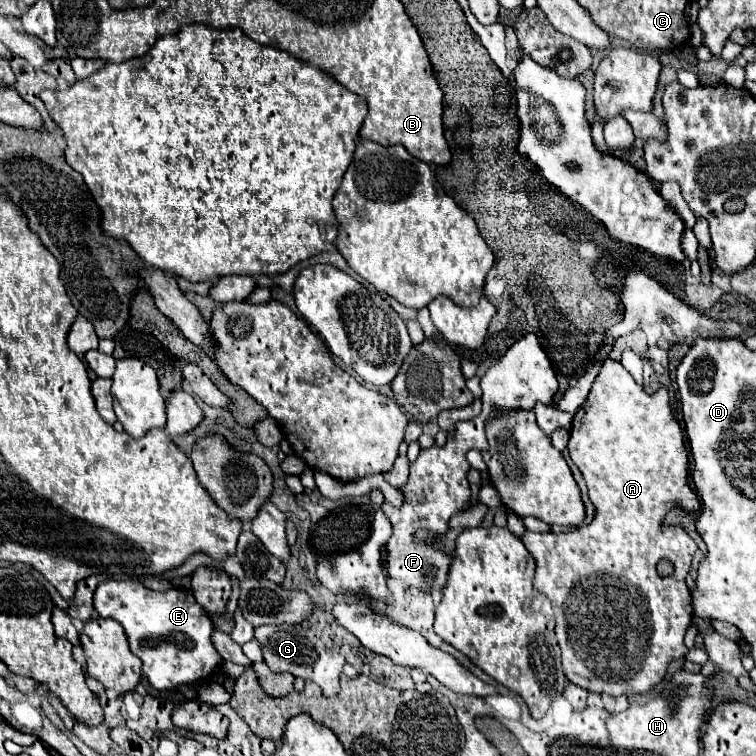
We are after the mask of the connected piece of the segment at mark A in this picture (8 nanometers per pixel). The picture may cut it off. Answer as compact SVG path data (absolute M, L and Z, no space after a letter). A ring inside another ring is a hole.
M607 358L593 382L593 388L589 392L589 398L587 402L575 412L573 416L573 422L571 422L571 436L569 436L569 456L573 460L573 464L581 470L583 478L585 478L585 484L589 488L589 498L591 502L595 504L595 518L591 520L591 524L583 526L583 528L577 528L577 530L571 530L571 532L525 532L525 536L521 538L525 548L531 552L531 556L535 558L535 578L533 578L533 588L543 592L551 604L553 604L553 610L555 610L555 634L557 634L557 640L559 640L559 646L561 646L561 658L563 658L563 670L567 674L567 678L589 690L589 692L599 692L599 694L609 694L609 696L621 696L621 694L627 694L627 692L635 692L635 694L647 694L649 690L653 690L663 678L665 678L665 672L667 672L667 666L673 658L681 658L687 654L687 646L683 644L683 638L685 638L685 630L687 626L691 624L693 620L693 608L691 608L691 592L689 588L685 586L685 576L689 574L689 568L691 568L691 556L693 552L697 550L697 544L693 542L693 538L681 528L681 526L663 526L663 518L665 514L669 512L669 508L681 504L683 508L699 508L699 500L695 496L695 492L689 488L687 484L687 476L689 476L689 454L687 454L687 448L683 444L683 434L681 434L681 428L679 428L679 422L677 418L673 416L671 408L669 408L669 398L667 398L667 388L661 388L657 390L653 396L645 394L641 390L641 386L633 380L631 374L623 374L623 366L621 362L617 360L611 360ZM661 558L667 558L675 564L675 572L671 576L665 576L661 578L657 574L657 562Z

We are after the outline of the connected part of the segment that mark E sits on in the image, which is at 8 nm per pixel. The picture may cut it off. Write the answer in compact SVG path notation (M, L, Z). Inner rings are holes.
M105 580L95 590L93 606L101 618L113 618L125 628L131 652L143 660L143 674L155 690L209 680L223 662L211 642L213 622L189 590L155 592L137 580Z

